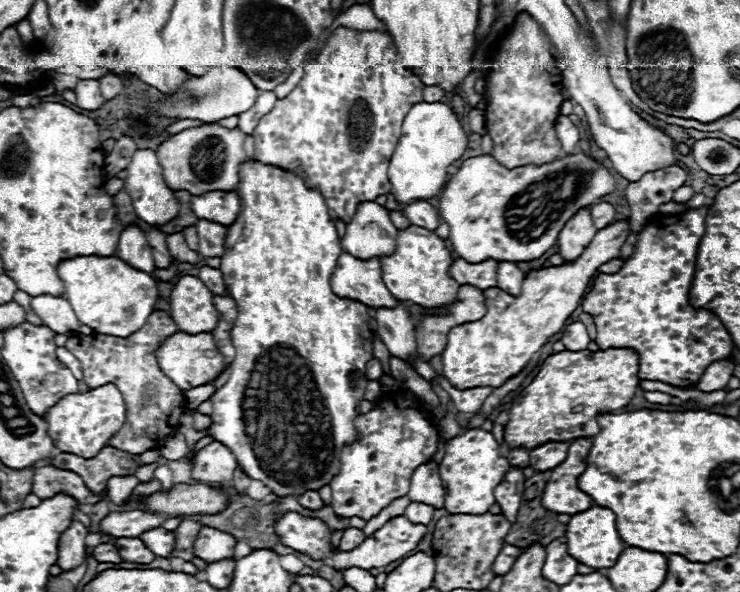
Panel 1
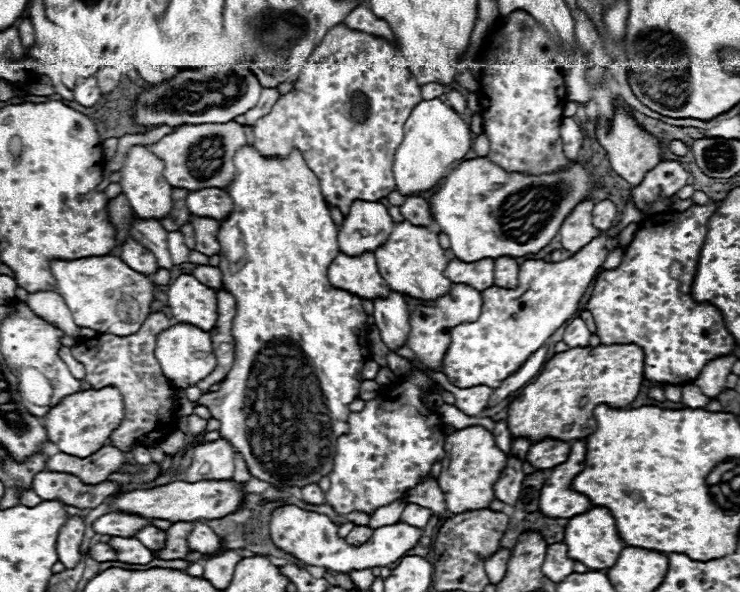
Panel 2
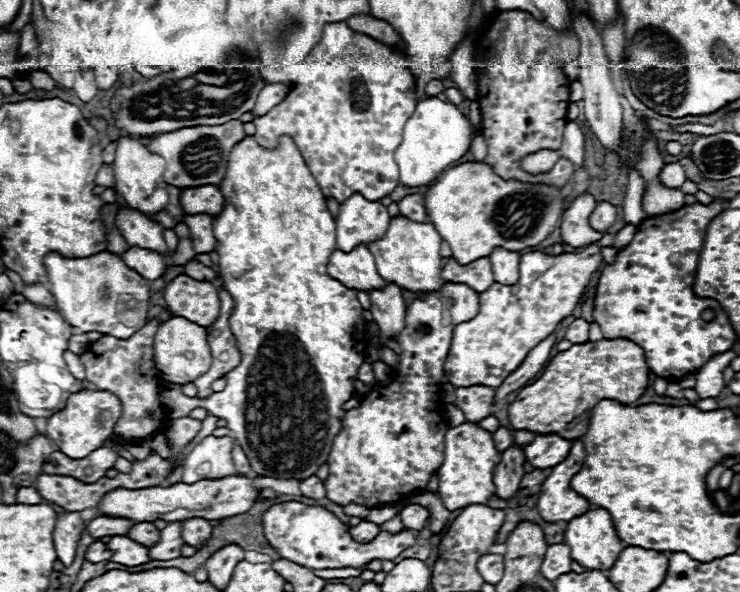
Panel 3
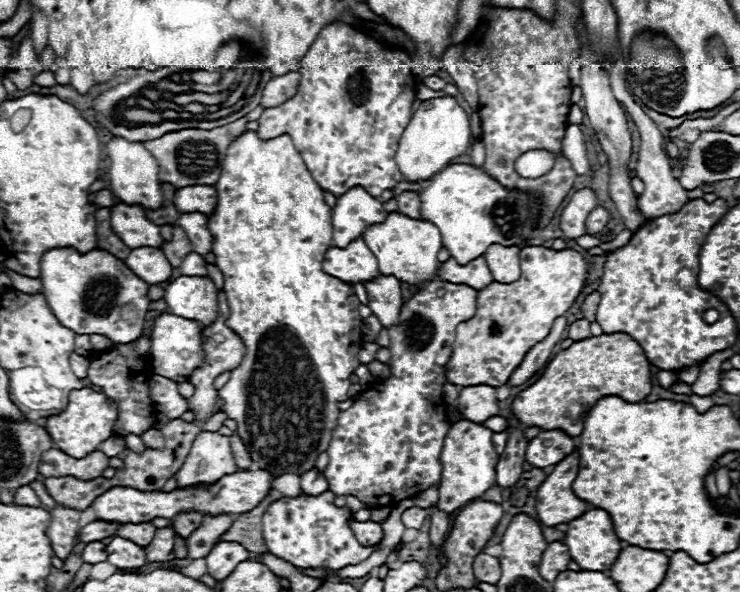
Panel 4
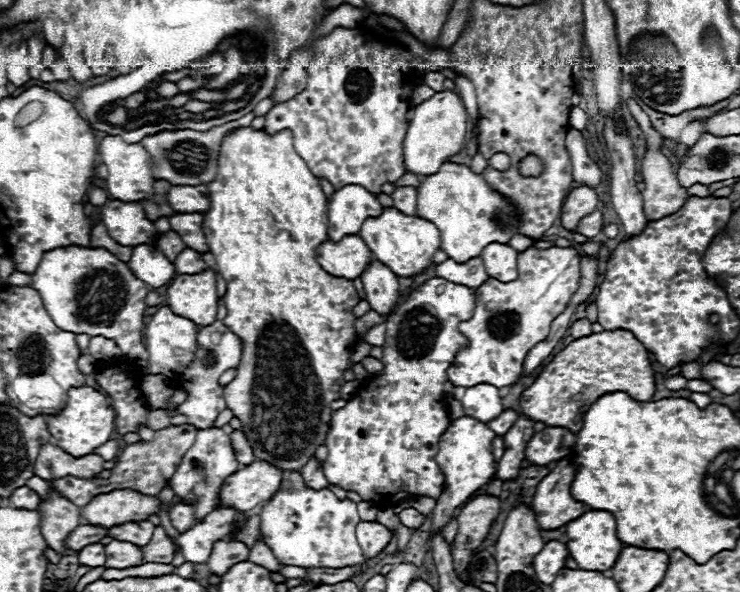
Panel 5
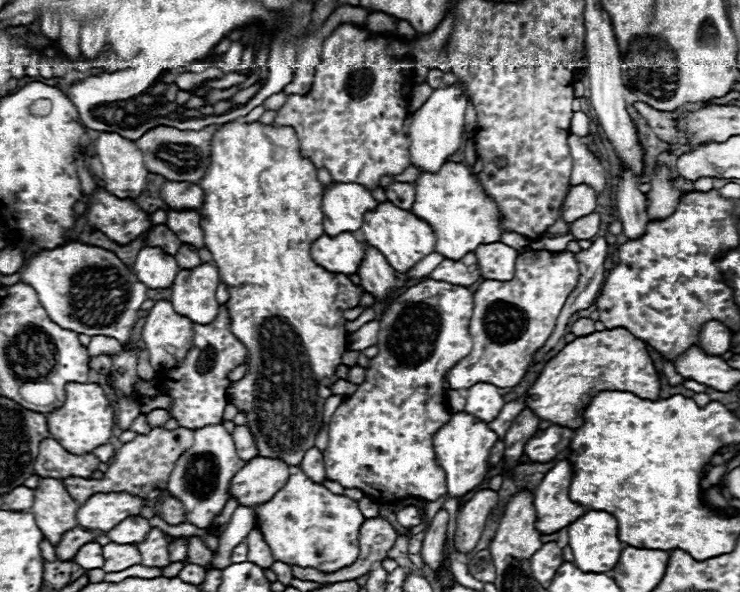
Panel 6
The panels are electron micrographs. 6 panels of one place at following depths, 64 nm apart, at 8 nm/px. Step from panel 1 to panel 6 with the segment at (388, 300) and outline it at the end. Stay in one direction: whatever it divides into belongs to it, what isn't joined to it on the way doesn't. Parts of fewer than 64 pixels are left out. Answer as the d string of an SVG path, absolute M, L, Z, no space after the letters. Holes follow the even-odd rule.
M342 232L338 236L322 234L312 242L310 254L322 268L350 276L358 270L364 258L364 246L352 232Z

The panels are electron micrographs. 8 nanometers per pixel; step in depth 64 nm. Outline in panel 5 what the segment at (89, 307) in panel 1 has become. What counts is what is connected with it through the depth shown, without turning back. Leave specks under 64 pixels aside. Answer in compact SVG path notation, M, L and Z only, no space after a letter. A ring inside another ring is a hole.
M62 246L42 254L36 272L30 274L32 288L38 290L50 318L62 330L88 336L106 336L116 340L124 356L128 356L142 374L148 376L148 352L142 342L144 298L148 286L134 276L126 262L102 248Z

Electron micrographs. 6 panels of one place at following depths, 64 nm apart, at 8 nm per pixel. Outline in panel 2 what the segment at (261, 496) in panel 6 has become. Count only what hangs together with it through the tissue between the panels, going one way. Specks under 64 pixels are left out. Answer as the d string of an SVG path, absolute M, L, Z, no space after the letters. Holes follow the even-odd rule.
M200 480L200 482L170 482L166 486L156 486L150 490L130 490L130 492L122 492L122 494L114 494L112 496L112 506L118 512L124 514L136 514L148 520L170 520L170 522L192 522L196 518L206 518L206 520L214 520L214 518L224 518L226 514L234 514L240 504L244 502L246 490L244 484L238 484L234 480Z

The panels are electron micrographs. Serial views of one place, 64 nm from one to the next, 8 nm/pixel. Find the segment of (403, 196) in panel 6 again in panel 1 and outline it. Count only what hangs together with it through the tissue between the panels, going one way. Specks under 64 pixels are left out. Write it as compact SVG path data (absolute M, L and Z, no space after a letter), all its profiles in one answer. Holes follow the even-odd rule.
M414 200L410 202L402 214L410 220L410 224L426 228L426 230L436 230L440 220L438 220L438 212L432 204L428 204L426 200Z

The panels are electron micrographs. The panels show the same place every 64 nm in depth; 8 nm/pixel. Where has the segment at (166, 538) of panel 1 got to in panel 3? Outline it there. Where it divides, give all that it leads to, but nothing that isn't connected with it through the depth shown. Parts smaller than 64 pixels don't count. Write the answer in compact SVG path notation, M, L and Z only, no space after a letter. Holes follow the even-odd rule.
M140 522L140 524L134 524L128 534L128 538L132 538L134 542L142 544L142 546L154 546L154 542L158 542L160 538L160 530L152 524L152 522Z

